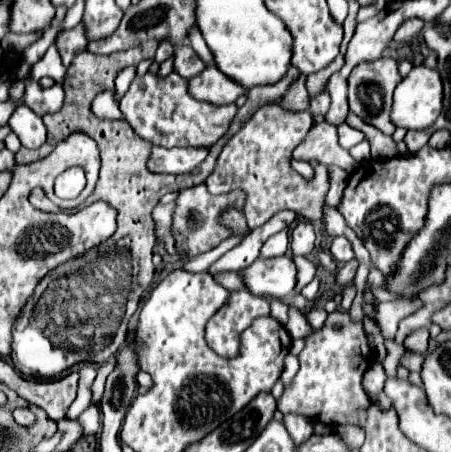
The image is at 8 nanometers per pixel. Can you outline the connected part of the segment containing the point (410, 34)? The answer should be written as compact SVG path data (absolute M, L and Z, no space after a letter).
M411 18L407 22L403 22L397 32L395 32L395 40L413 40L423 28L423 22L417 20L417 18Z

